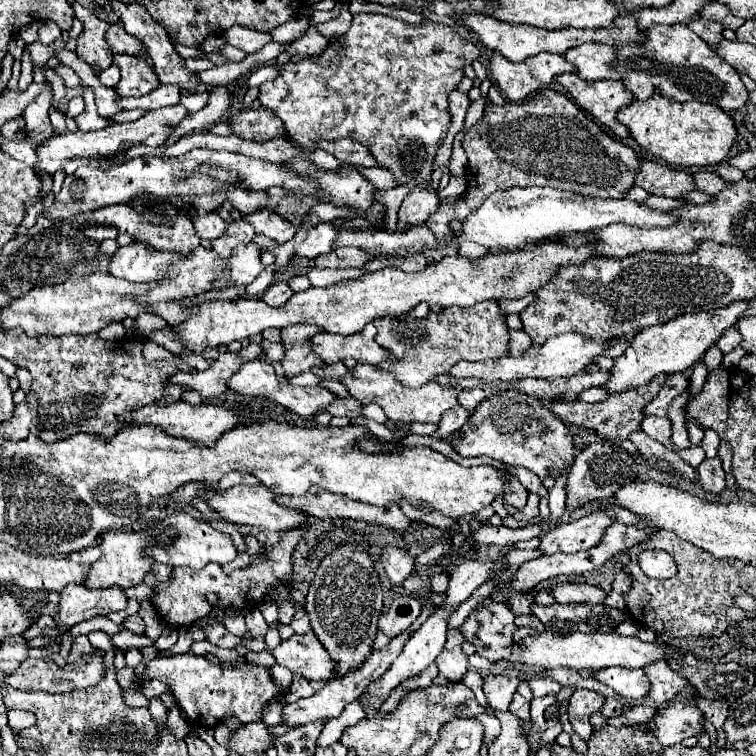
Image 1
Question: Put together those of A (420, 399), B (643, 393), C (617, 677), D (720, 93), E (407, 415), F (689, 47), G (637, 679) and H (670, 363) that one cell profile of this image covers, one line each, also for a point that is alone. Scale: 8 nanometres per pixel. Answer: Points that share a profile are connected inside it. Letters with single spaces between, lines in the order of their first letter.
A E
B
C G
D F
H

